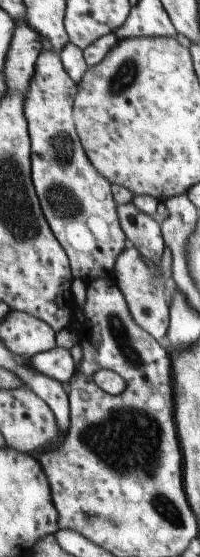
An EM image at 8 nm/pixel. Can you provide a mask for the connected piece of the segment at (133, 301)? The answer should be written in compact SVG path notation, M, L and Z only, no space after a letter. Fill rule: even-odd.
M132 245L128 246L119 255L115 262L114 269L111 271L112 280L119 286L120 293L126 302L128 311L137 324L144 331L151 335L156 343L160 343L162 347L166 347L168 351L170 343L166 341L168 327L168 304L164 297L164 285L170 285L170 291L174 289L172 285L172 261L170 259L170 251L164 248L160 255L160 263L156 267L154 261L148 261L140 251Z

